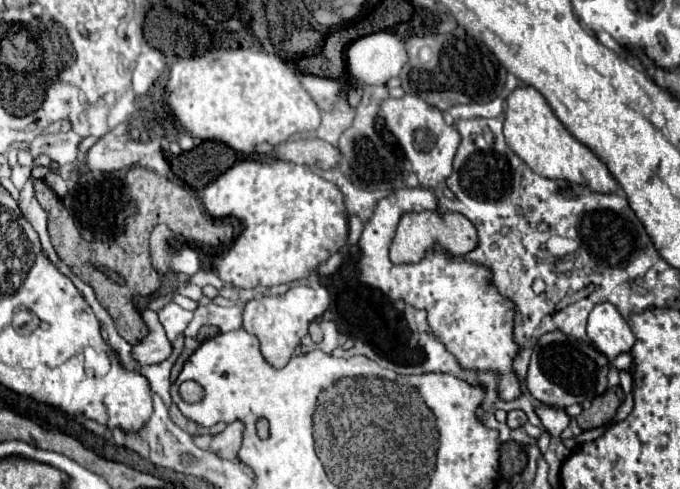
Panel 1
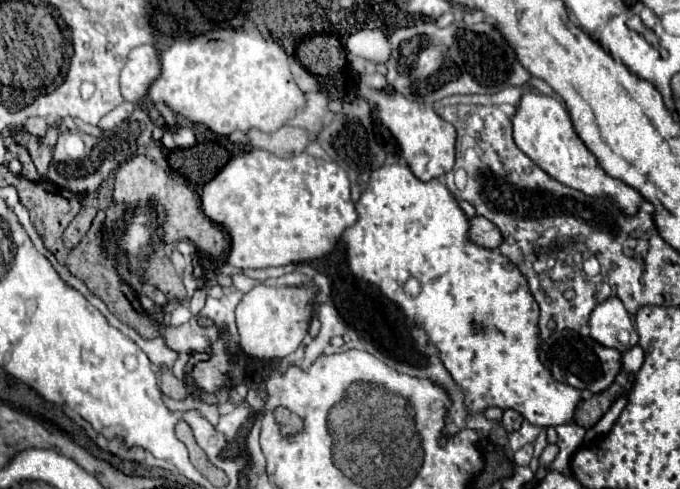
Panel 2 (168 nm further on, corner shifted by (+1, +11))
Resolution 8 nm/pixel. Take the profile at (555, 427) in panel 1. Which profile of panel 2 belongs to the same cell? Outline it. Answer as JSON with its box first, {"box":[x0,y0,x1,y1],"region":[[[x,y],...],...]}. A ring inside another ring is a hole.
{"box":[343,164,581,428],"region":[[[401,164],[381,166],[373,172],[355,208],[359,220],[343,232],[351,272],[379,286],[389,300],[399,304],[407,316],[425,328],[429,342],[433,342],[441,354],[441,362],[463,386],[469,412],[475,414],[489,406],[499,406],[501,410],[513,408],[531,424],[545,428],[573,420],[581,396],[577,388],[553,380],[537,356],[539,306],[529,292],[525,276],[499,250],[477,246],[467,238],[469,220],[441,180],[423,182]],[[411,276],[421,282],[421,294],[417,298],[403,292],[403,284]]]}

